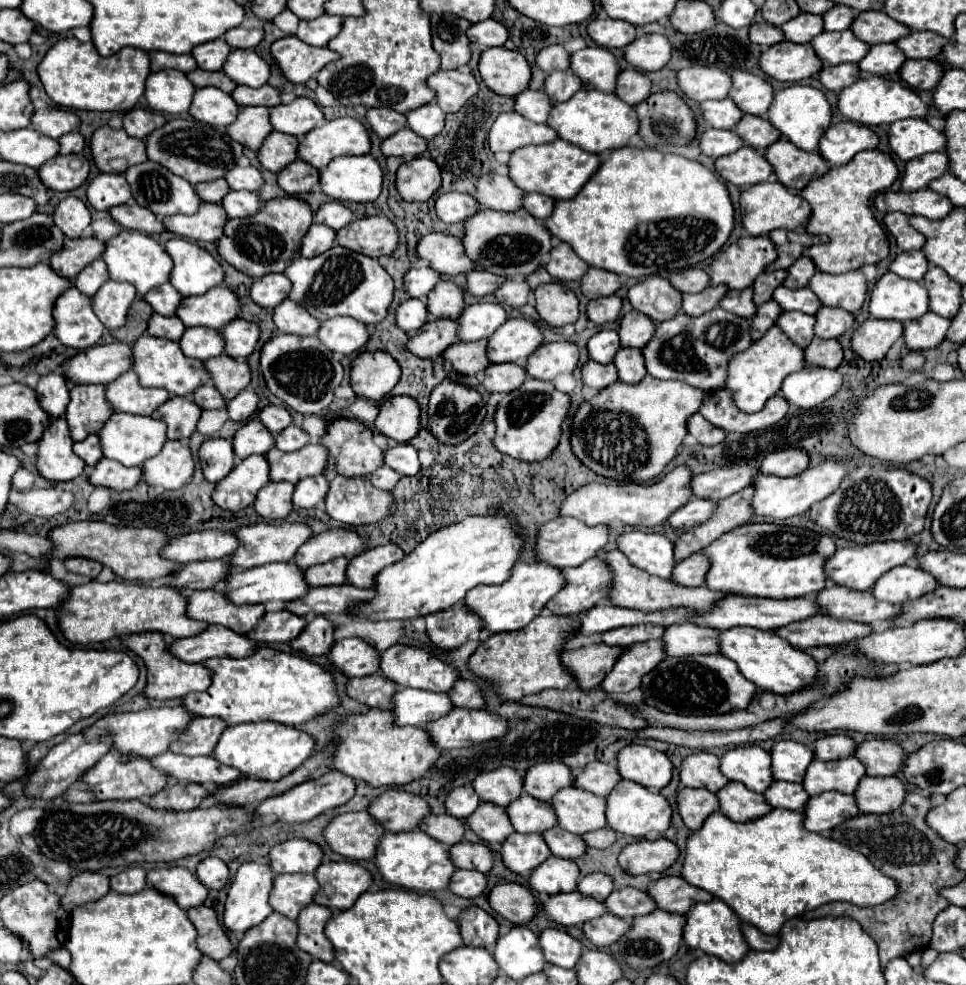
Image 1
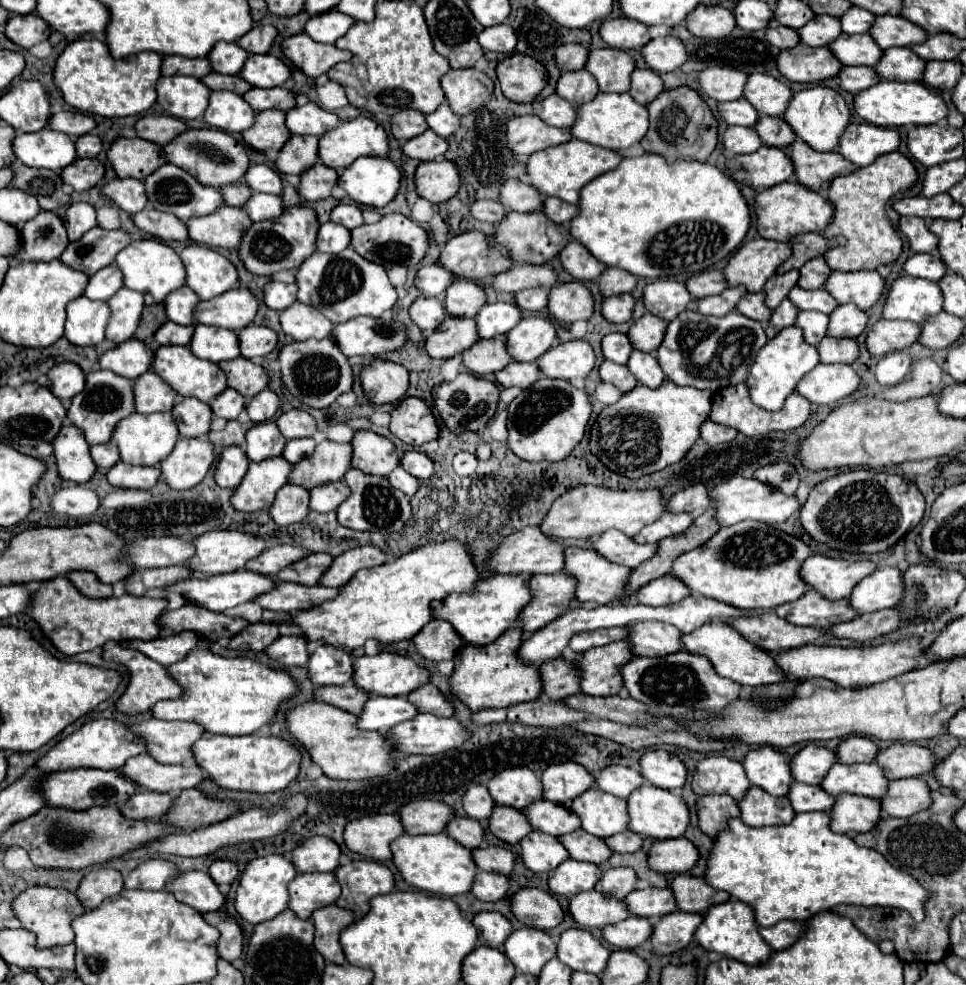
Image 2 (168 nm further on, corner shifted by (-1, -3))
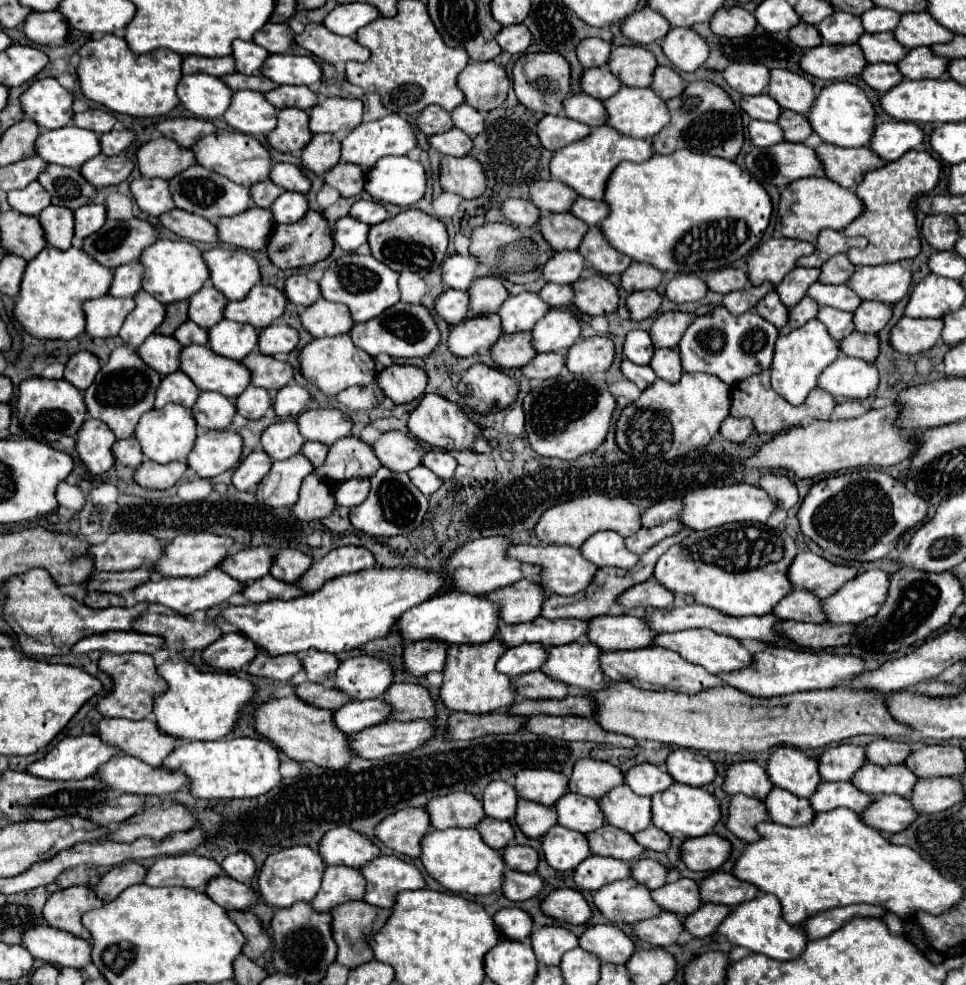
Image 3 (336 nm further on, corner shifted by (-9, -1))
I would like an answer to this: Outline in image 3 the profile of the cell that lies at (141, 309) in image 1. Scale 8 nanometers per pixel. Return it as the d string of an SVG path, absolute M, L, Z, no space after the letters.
M179 301L179 303L167 305L167 317L165 317L165 321L159 325L157 331L163 333L163 335L173 335L175 329L189 319L187 309L189 309L189 303L187 303L187 301Z

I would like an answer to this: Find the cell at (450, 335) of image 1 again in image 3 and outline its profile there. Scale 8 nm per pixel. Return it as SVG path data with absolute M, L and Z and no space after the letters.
M499 315L469 317L449 333L449 349L459 357L471 357L479 349L489 349L501 333Z

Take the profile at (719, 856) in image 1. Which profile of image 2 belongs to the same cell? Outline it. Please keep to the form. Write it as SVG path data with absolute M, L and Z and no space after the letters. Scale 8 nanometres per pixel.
M815 811L815 813L797 813L797 815L793 817L793 821L787 823L787 825L771 825L771 827L759 827L759 829L747 827L739 817L729 819L729 821L727 821L727 829L721 829L721 831L719 831L719 835L715 837L713 847L711 847L711 851L709 851L707 869L705 869L705 881L707 881L707 885L711 885L711 887L715 887L715 889L719 889L719 891L727 891L731 897L735 897L735 899L747 903L747 905L753 909L753 913L755 913L757 925L761 925L761 927L771 927L771 925L775 925L775 923L779 923L779 921L787 921L787 919L789 919L789 921L805 921L807 917L813 917L815 913L827 911L827 909L831 909L831 907L835 907L835 905L841 905L841 903L847 903L847 905L863 905L863 907L875 907L875 905L881 905L881 907L897 907L897 909L909 911L915 921L923 921L923 903L925 903L925 899L927 899L927 891L925 891L911 875L907 875L907 873L899 871L897 867L889 865L889 863L883 859L883 855L879 855L879 853L873 851L873 849L855 845L855 841L853 841L849 835L833 833L833 831L829 829L829 815L827 815L827 813L821 813L821 811Z

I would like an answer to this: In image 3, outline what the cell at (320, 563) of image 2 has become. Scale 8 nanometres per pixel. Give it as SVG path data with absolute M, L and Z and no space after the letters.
M281 549L275 553L271 563L271 575L279 581L295 583L313 563L313 557L297 551L297 549Z

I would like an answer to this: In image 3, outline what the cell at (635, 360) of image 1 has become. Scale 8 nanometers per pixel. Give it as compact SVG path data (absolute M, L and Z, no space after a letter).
M657 349L653 355L653 361L651 361L651 367L657 373L657 377L661 377L669 383L677 383L683 375L681 359L675 349Z

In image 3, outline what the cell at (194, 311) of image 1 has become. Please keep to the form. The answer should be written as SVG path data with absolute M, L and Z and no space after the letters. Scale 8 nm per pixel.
M255 285L243 301L229 301L225 319L239 323L273 323L285 313L287 297L273 285Z

